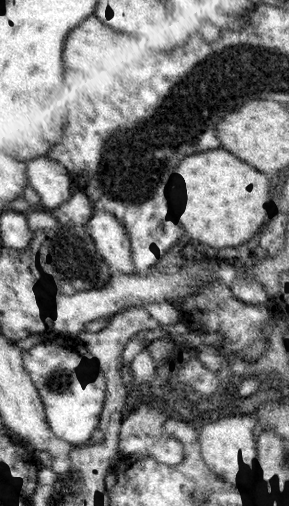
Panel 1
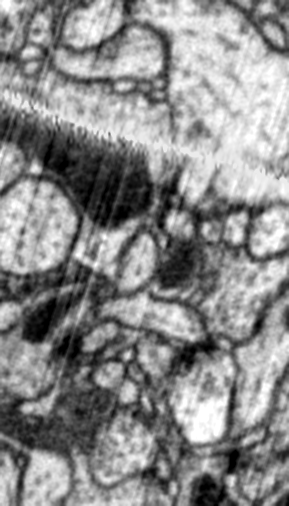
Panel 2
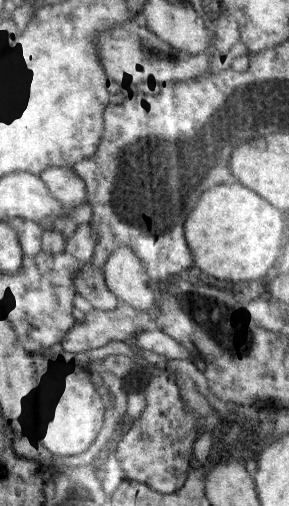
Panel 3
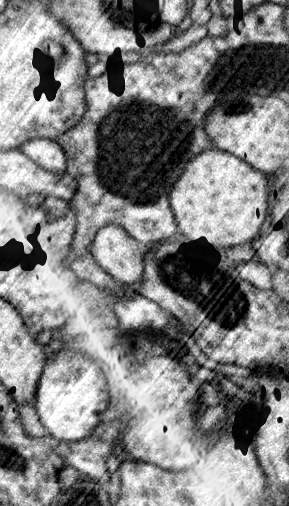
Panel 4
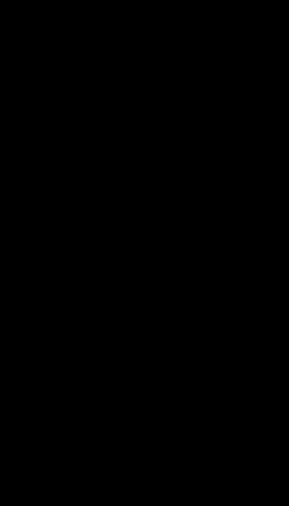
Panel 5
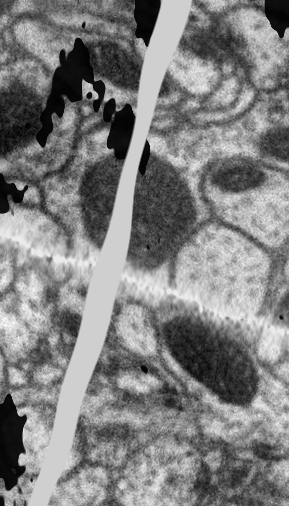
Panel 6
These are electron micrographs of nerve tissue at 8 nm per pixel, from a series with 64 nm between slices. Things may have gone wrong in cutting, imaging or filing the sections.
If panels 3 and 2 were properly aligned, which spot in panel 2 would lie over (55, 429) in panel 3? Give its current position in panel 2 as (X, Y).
(219, 417)

